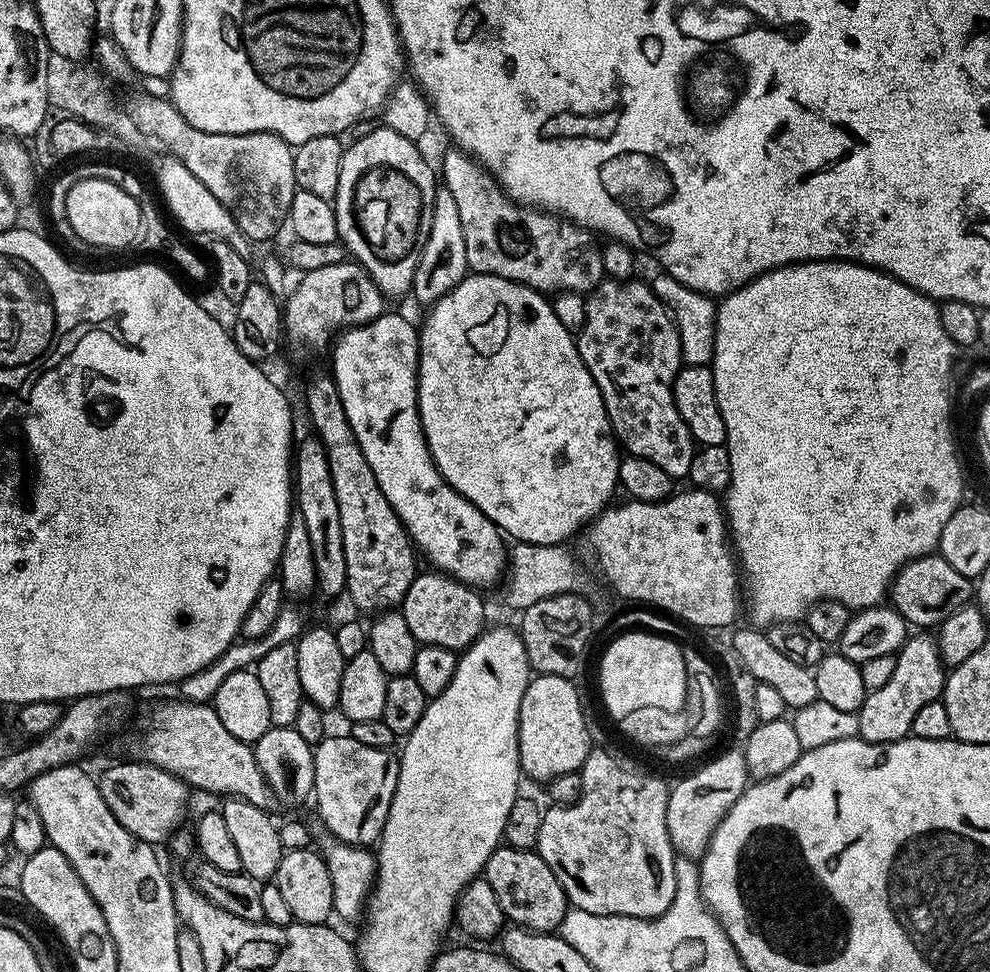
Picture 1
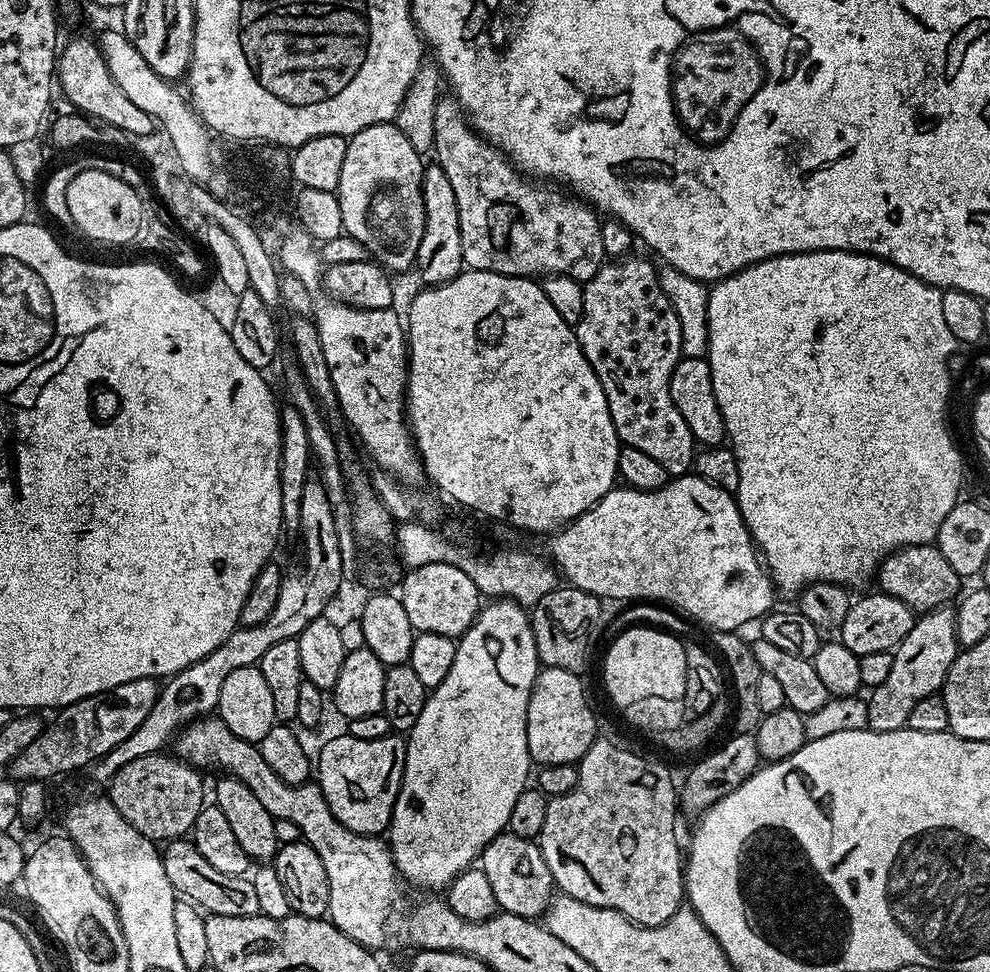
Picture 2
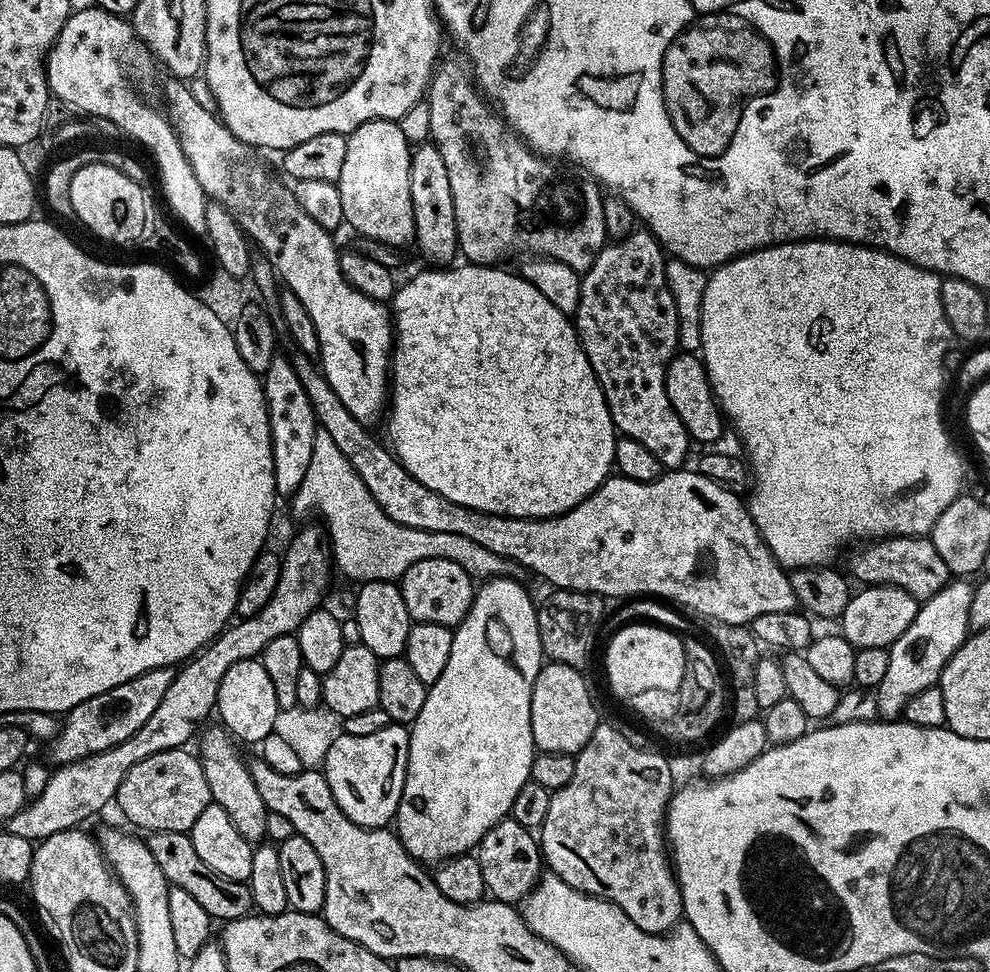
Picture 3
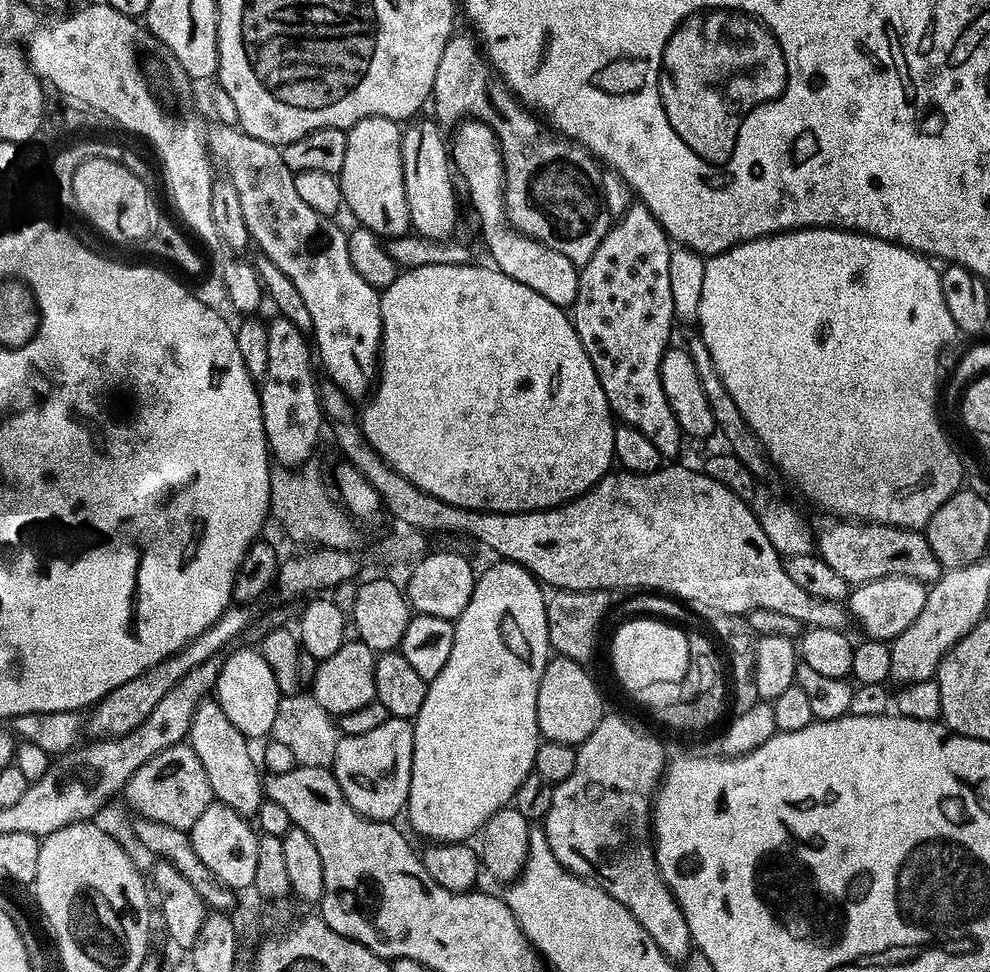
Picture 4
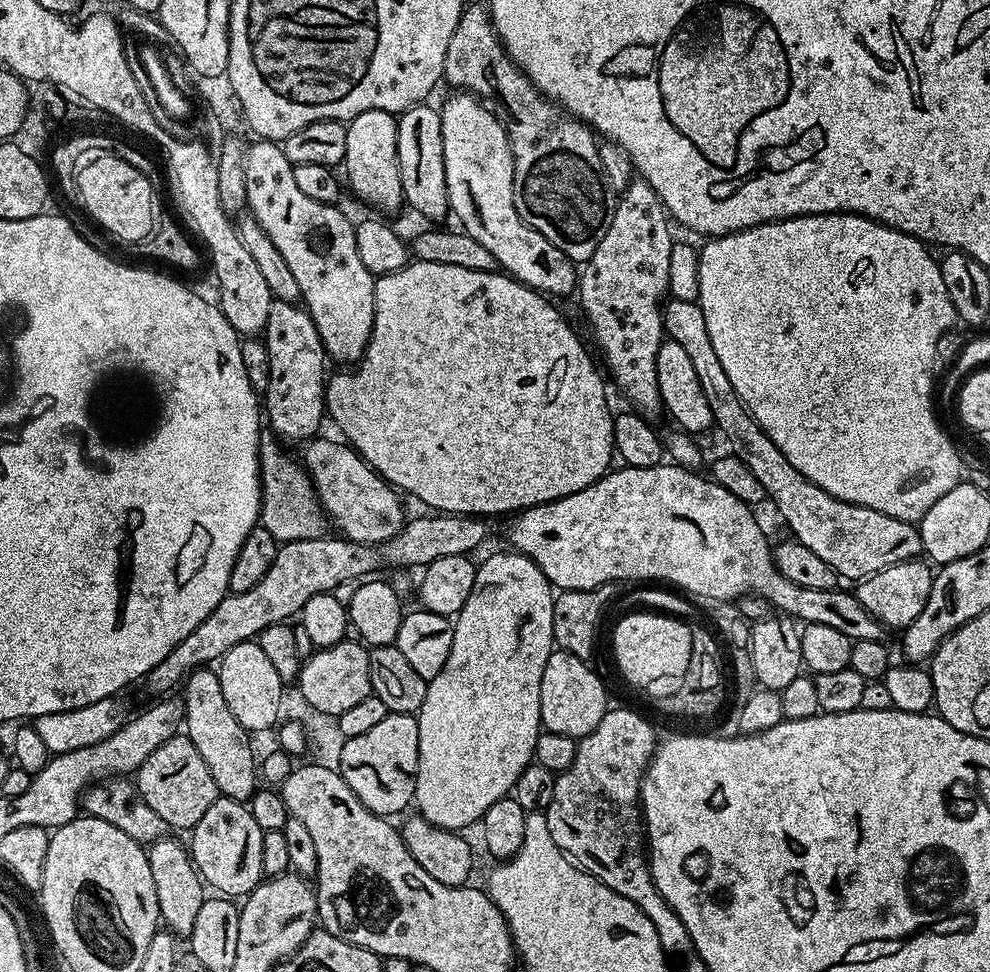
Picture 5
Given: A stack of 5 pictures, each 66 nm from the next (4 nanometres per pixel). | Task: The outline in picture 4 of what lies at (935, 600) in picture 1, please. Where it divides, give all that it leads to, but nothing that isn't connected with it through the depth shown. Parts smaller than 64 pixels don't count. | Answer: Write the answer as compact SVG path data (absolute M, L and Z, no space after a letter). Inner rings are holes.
M836 518L831 521L833 524L825 526L815 537L814 544L818 554L831 566L842 578L846 578L849 586L865 584L878 578L887 576L905 576L921 580L926 586L935 584L942 571L934 550L930 550L930 542L923 531L915 528L899 528L889 524L870 524L847 518Z

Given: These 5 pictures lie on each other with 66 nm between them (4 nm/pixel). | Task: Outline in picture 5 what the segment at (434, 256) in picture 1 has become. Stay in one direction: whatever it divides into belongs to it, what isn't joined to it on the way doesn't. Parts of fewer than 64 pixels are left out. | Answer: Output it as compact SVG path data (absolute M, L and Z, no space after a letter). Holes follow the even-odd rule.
M421 102L419 104L414 105L412 108L407 108L405 112L399 113L396 125L398 126L398 170L402 174L402 190L404 191L404 204L407 205L407 207L412 207L414 211L417 212L420 216L425 216L428 220L440 220L445 215L446 217L449 215L450 209L448 207L448 191L446 190L446 166L444 165L444 147L442 146L442 122L440 121L440 114L439 111L434 107L431 108L431 103L428 102Z

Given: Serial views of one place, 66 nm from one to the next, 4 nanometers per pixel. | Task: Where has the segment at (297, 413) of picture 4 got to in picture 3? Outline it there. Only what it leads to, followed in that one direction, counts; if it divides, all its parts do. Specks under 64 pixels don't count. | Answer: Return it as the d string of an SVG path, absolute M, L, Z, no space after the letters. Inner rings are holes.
M278 354L273 358L262 374L262 383L270 422L276 494L280 498L290 498L298 486L302 486L302 478L306 478L306 470L310 467L310 458L314 454L314 434L318 427L314 406L310 406L306 386L302 386L287 355Z

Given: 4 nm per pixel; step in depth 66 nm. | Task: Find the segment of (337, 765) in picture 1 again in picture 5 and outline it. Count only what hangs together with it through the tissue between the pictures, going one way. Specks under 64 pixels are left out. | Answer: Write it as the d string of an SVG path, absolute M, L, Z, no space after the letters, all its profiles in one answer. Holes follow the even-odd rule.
M389 712L382 722L378 722L367 734L358 734L358 738L347 738L342 746L340 776L354 790L356 797L374 814L385 818L396 818L404 807L413 803L416 794L416 771L418 770L418 722L416 716L407 716Z

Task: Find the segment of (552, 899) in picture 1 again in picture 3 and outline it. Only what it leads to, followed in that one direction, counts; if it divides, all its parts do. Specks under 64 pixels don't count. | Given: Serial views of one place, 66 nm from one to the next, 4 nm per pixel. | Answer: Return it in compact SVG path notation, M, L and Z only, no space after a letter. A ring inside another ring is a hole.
M510 818L500 820L490 830L486 830L474 855L482 866L487 895L504 904L519 905L531 894L542 875L542 853L533 829L518 826L518 822Z

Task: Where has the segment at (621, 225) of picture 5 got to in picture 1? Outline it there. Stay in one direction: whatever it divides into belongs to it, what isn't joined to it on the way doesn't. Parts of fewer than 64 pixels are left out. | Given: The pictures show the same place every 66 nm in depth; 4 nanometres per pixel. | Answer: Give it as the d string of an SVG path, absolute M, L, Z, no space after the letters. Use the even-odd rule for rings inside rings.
M605 278L598 287L587 293L586 318L576 336L578 354L602 394L606 414L612 423L612 434L619 447L627 455L654 462L654 466L666 470L666 474L673 478L684 478L690 470L694 441L690 430L686 430L686 422L682 422L682 414L678 414L672 397L672 383L682 367L679 332L676 322L672 320L672 313L655 296L651 283L644 281L643 284L638 279Z

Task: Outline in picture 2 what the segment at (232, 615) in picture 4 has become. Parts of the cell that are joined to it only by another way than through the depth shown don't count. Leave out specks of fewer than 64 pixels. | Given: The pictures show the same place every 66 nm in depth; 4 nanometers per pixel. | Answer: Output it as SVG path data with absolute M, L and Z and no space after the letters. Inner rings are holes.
M138 678L134 682L122 682L110 690L67 704L53 715L56 717L52 724L50 720L42 734L38 734L38 738L34 738L26 750L13 757L11 777L18 782L48 782L50 778L91 767L97 760L110 754L118 742L126 742L126 738L130 738L130 734L134 734L134 730L146 722L146 714L154 710L160 690L161 685L155 679Z

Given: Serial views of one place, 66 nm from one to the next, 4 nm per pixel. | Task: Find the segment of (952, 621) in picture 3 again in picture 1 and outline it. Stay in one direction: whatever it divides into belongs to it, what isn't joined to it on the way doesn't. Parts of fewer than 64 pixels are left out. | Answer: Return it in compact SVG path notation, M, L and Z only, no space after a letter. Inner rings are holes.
M909 635L904 641L903 648L896 653L895 657L896 665L890 682L886 682L882 690L869 692L864 697L858 713L859 739L871 744L889 744L909 735L918 710L922 710L926 702L941 699L944 694L946 665L940 659L940 648L931 635Z

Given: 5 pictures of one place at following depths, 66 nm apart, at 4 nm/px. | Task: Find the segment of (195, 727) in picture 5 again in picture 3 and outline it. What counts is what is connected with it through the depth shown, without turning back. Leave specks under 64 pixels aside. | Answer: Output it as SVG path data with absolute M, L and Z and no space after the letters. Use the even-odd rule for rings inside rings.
M214 724L207 728L205 727L199 735L198 755L202 770L206 774L206 786L210 786L212 803L226 810L226 815L230 822L234 822L242 838L253 842L263 841L266 837L266 818L269 810L266 802L262 802L262 794L258 794L258 786L252 777L249 761L247 759L244 761L240 757L235 739L223 725Z

